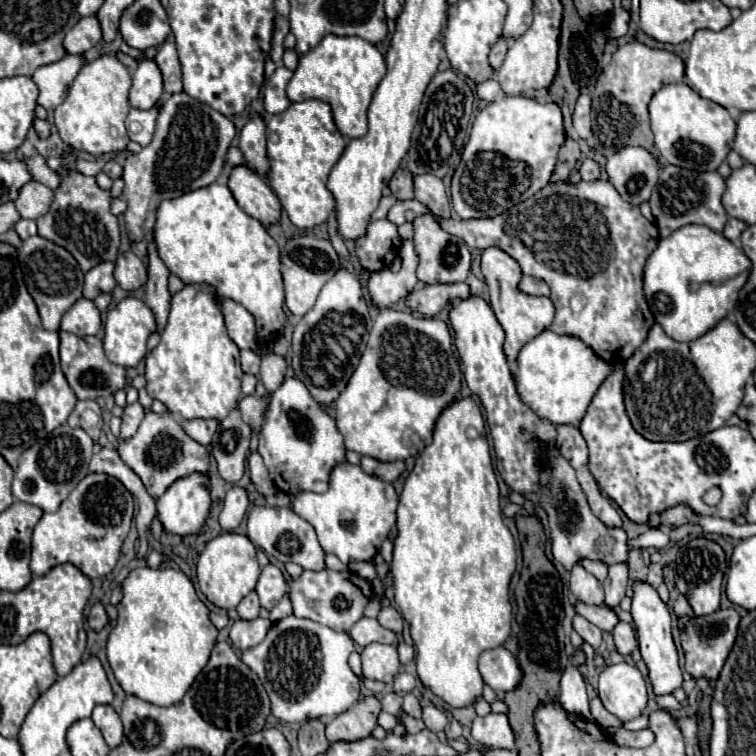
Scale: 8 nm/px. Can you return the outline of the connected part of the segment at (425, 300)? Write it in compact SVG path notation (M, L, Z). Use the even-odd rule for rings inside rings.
M435 284L435 286L421 286L415 288L403 302L413 312L419 312L423 316L435 316L447 302L455 302L459 298L467 298L469 286L459 284Z

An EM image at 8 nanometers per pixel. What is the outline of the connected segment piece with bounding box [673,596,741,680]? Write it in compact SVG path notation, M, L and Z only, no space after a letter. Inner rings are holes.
M679 596L675 600L673 610L675 610L677 616L687 614L691 618L691 624L681 634L681 646L683 646L683 652L685 652L685 670L693 678L717 680L719 672L721 672L721 668L723 668L733 644L735 644L735 638L737 638L737 628L739 628L739 622L741 622L739 612L735 608L727 608L727 610L717 610L711 616L695 618L689 604L687 604L687 600L685 600L685 596Z

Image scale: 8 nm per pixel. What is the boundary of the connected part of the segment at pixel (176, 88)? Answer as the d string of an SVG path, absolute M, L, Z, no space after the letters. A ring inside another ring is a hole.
M165 42L153 60L155 60L155 64L159 66L159 70L163 74L165 92L167 94L181 92L183 90L183 86L181 86L181 64L179 64L179 58L177 58L175 44Z

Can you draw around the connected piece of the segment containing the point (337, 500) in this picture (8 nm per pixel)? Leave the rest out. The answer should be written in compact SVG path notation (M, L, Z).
M343 462L331 470L329 490L323 494L299 492L293 500L293 512L315 528L319 544L325 552L335 554L341 562L367 562L381 550L383 540L395 526L397 504L399 496L391 484L365 474L355 464Z

